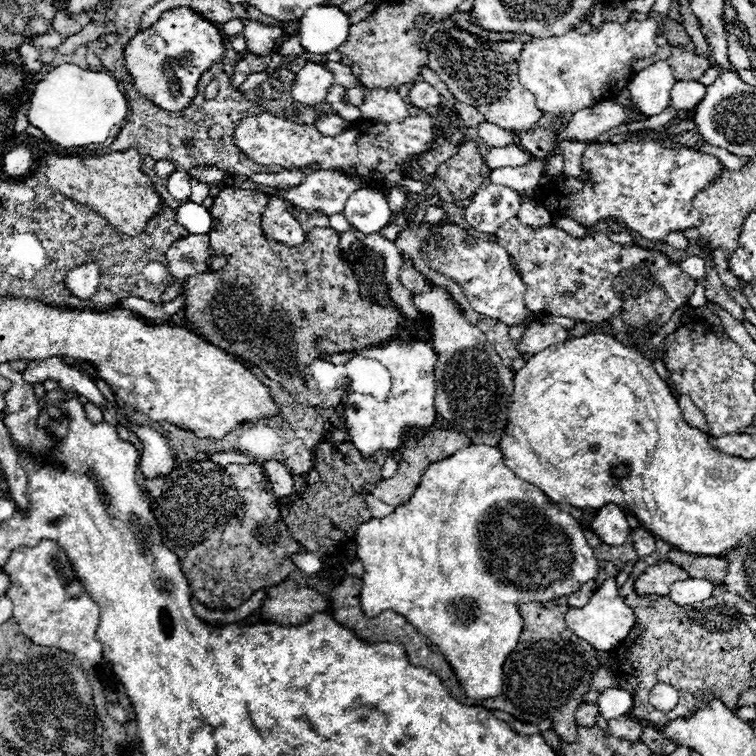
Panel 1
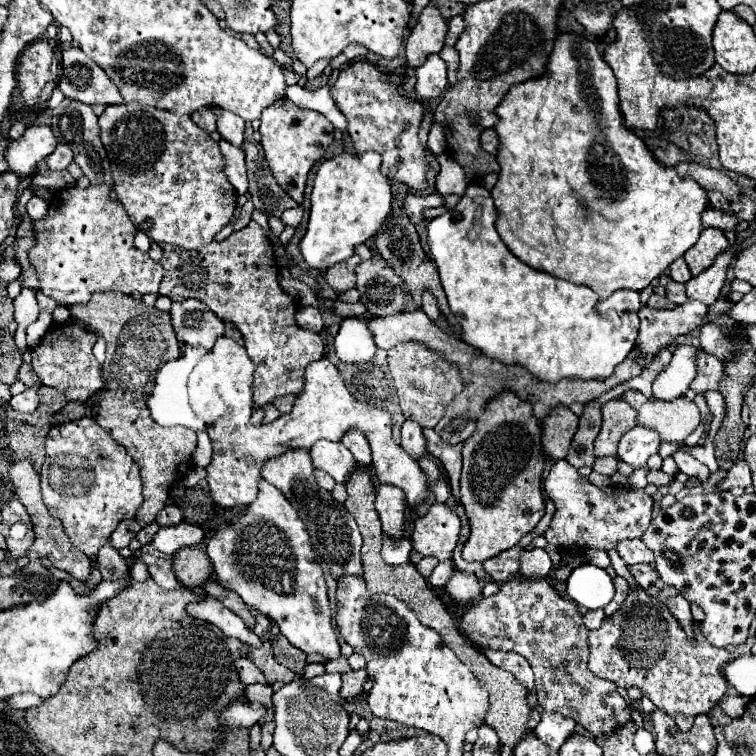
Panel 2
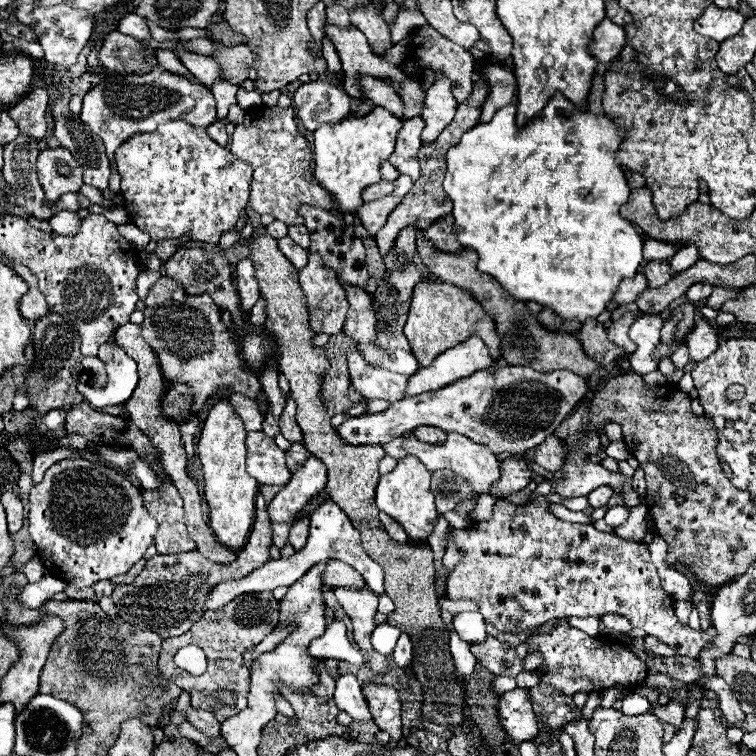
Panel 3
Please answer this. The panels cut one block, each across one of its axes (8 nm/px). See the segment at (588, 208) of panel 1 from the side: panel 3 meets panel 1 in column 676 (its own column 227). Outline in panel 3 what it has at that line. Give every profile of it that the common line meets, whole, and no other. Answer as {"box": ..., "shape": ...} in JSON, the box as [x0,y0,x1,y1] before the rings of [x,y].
{"box":[116,120,252,244],"shape":[[[170,120],[166,124],[160,124],[156,132],[152,134],[136,134],[130,140],[126,140],[118,150],[116,150],[116,166],[122,178],[122,196],[124,196],[124,208],[128,210],[130,222],[134,226],[138,226],[142,232],[146,232],[152,240],[172,240],[172,238],[180,238],[180,236],[190,236],[192,240],[200,240],[200,242],[208,242],[208,244],[216,244],[220,240],[220,236],[228,230],[232,230],[236,226],[236,222],[240,220],[240,212],[246,208],[248,204],[248,196],[250,196],[250,180],[252,180],[252,166],[238,160],[228,148],[216,144],[206,130],[190,126],[184,120]]]}

